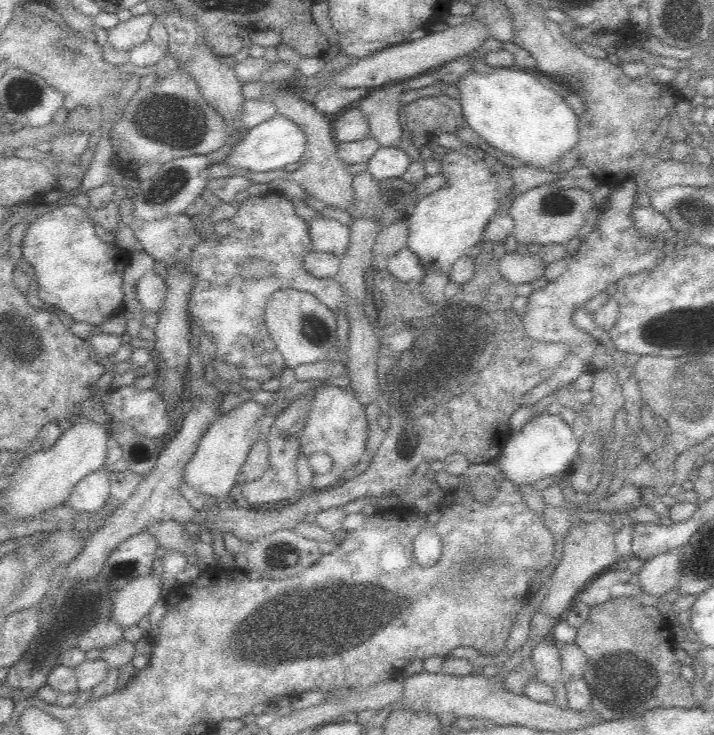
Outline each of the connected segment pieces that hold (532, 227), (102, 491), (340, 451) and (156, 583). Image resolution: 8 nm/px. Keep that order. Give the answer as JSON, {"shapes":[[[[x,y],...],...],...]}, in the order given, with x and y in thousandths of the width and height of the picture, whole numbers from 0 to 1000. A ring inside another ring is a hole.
{"shapes":[[[[789,249],[759,250],[759,253],[744,254],[728,263],[714,280],[714,295],[720,299],[717,320],[723,322],[724,331],[734,331],[745,337],[766,333],[794,333],[800,324],[810,321],[821,299],[821,291],[836,282],[835,268],[829,268],[828,260],[821,260],[810,254],[793,254]]],[[[146,635],[133,639],[109,654],[92,687],[116,702],[136,701],[150,686],[154,675],[154,649]]],[[[464,522],[444,524],[437,533],[437,550],[434,561],[426,571],[426,580],[420,585],[420,615],[434,620],[440,615],[457,615],[465,623],[465,638],[451,648],[437,646],[434,665],[444,667],[465,661],[487,637],[496,637],[504,626],[513,624],[511,604],[515,596],[515,576],[508,551],[499,540],[497,533],[487,527],[471,527]]],[[[213,778],[185,786],[157,814],[151,841],[160,844],[178,861],[179,854],[192,850],[197,841],[209,835],[213,824],[231,808],[227,785]]]]}

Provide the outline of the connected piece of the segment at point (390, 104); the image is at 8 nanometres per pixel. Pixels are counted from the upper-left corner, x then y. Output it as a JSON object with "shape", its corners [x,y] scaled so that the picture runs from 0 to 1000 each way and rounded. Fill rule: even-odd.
{"shape":[[[555,112],[515,127],[515,133],[508,133],[501,141],[517,169],[515,185],[527,189],[532,200],[563,200],[557,152],[563,144],[560,131],[564,125],[563,112]]]}

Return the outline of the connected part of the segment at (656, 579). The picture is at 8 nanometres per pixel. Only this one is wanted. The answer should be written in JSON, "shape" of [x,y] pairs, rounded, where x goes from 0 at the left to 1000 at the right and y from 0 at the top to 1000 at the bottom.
{"shape":[[[955,744],[934,748],[902,765],[894,778],[899,805],[920,814],[950,797]]]}

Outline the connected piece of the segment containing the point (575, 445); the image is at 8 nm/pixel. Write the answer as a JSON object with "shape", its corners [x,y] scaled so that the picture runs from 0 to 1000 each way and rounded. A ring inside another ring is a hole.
{"shape":[[[751,563],[734,582],[713,589],[704,605],[697,635],[704,645],[731,664],[744,663],[759,650],[777,650],[797,641],[801,627],[808,623],[812,600],[804,590],[798,577],[783,565]]]}

